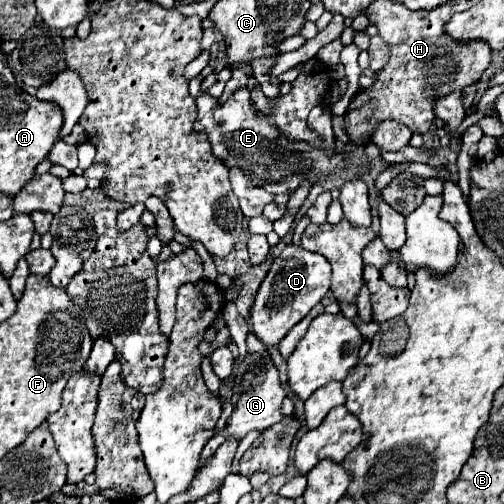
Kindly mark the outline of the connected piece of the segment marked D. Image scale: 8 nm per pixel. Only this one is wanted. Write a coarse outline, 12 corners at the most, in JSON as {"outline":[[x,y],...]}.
{"outline":[[286,245],[250,307],[276,347],[330,289],[326,257]]}

